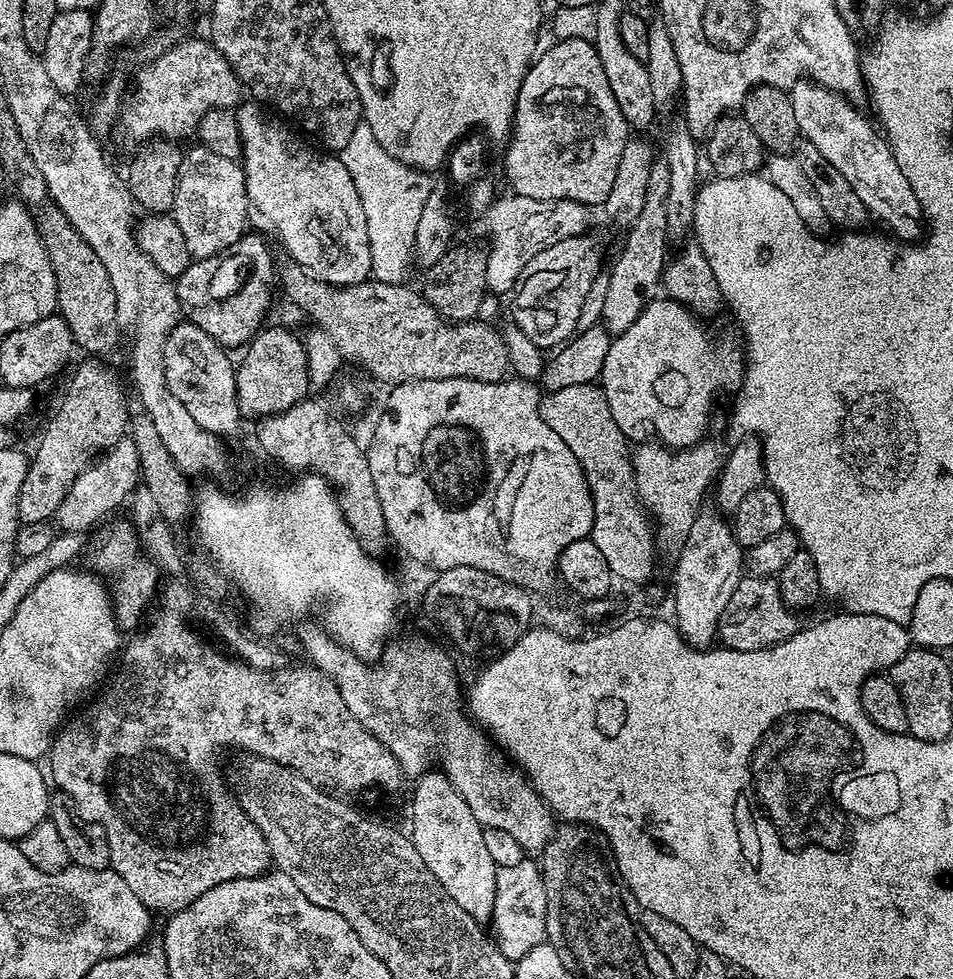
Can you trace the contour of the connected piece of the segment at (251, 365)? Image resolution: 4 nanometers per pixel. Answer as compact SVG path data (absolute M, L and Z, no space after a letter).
M261 327L260 331L248 341L243 349L240 364L235 365L236 370L236 401L241 417L256 416L265 418L278 415L294 406L302 403L309 395L310 385L308 383L308 355L304 349L303 341L294 336L288 328Z

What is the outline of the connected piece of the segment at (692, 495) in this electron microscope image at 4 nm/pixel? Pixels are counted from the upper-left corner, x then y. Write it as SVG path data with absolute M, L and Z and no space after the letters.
M644 442L631 453L632 470L636 474L636 493L649 517L654 521L654 539L661 549L679 553L702 511L700 503L714 482L714 468L700 456L688 456L687 451L665 448L659 442Z

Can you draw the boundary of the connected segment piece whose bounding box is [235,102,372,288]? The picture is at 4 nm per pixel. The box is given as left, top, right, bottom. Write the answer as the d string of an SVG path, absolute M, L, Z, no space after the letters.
M244 102L235 109L242 138L240 154L249 205L255 211L257 208L268 219L269 226L284 243L287 255L297 260L316 279L345 288L348 284L348 264L356 264L356 284L362 274L371 277L370 234L366 234L366 213L362 210L362 198L358 198L358 186L354 186L354 178L350 178L350 170L346 170L339 155L329 154L313 146L275 115L260 111L264 110L256 102Z

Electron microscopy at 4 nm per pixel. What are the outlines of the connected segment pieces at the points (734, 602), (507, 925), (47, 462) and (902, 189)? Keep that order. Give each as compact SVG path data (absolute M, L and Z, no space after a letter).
M741 575L734 594L730 594L730 602L726 602L726 610L720 621L718 640L723 647L734 650L762 650L781 644L802 627L797 613L789 608L782 598L779 583L771 575Z
M523 858L516 866L497 867L490 928L500 953L513 962L524 957L534 946L545 943L546 890L539 863L535 859Z
M84 358L69 378L68 389L56 413L49 418L36 453L31 453L26 478L22 478L22 490L18 490L16 505L21 525L40 526L43 520L51 521L83 468L97 454L107 452L125 439L129 431L126 384L124 388L119 374L108 364L111 363L100 358Z
M811 78L799 80L790 89L794 102L794 119L803 139L814 144L815 149L826 158L850 182L858 198L862 200L873 217L885 224L887 231L901 242L912 242L926 232L924 211L910 186L902 166L894 158L887 139L859 112L857 105L838 92L817 84Z

